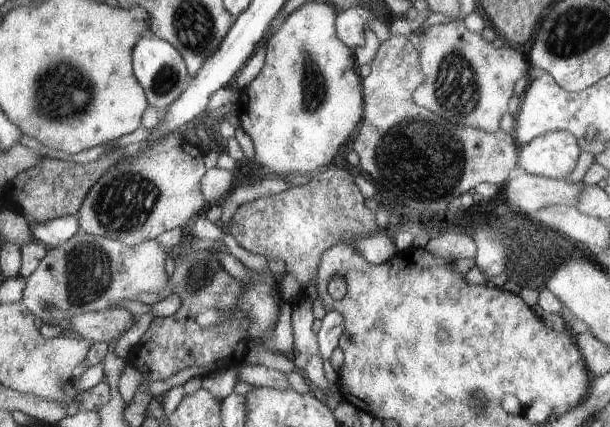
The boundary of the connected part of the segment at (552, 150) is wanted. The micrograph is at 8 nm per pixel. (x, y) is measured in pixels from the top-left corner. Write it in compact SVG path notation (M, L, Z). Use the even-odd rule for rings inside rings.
M546 132L526 146L518 146L518 164L526 174L564 180L574 170L580 152L574 134Z

